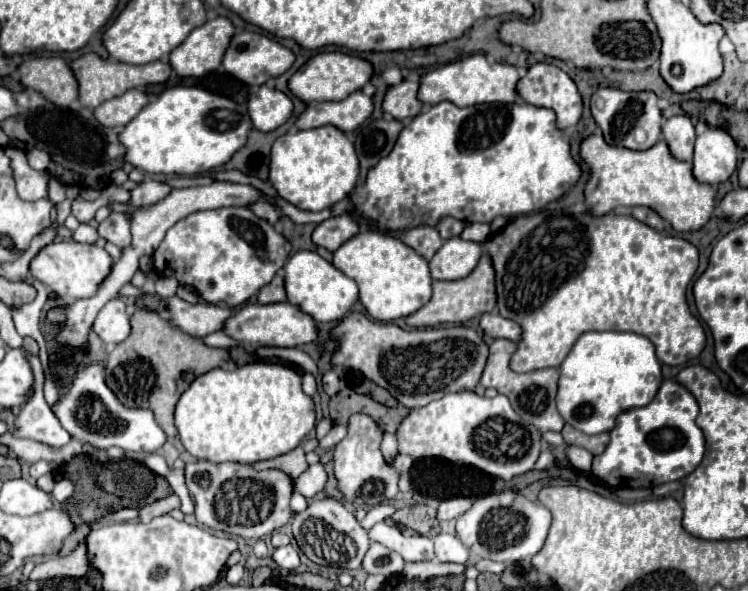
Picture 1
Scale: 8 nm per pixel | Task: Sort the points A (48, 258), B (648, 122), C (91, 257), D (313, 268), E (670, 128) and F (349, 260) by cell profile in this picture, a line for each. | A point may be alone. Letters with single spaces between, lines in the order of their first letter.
A C
B
D
E
F

